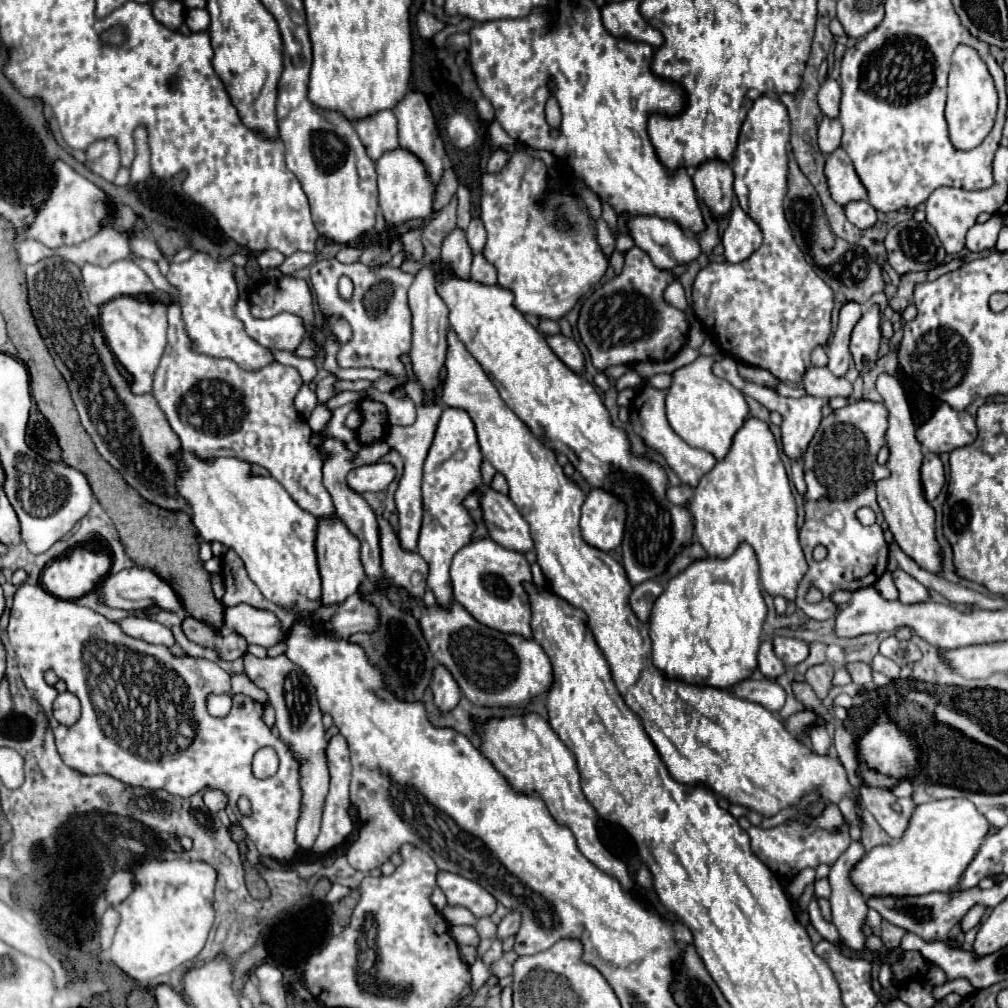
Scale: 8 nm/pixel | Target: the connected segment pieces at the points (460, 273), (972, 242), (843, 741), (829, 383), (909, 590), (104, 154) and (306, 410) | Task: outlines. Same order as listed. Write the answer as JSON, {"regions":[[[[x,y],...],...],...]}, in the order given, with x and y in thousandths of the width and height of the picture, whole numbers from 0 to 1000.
{"regions":[[[[451,226],[438,244],[438,258],[443,268],[447,268],[453,276],[463,278],[467,266],[467,246],[463,246],[461,230]]],[[[991,212],[983,214],[977,222],[967,222],[959,230],[959,246],[963,250],[975,250],[975,248],[985,248],[989,240],[989,232],[995,226],[995,216]]],[[[830,720],[828,742],[830,742],[832,754],[836,754],[836,760],[840,762],[840,768],[844,770],[844,778],[854,780],[854,774],[852,774],[852,768],[850,768],[850,754],[848,754],[848,736],[836,720]]],[[[805,363],[799,367],[795,375],[795,383],[801,391],[805,393],[816,393],[816,395],[826,395],[826,393],[838,393],[842,395],[846,389],[846,381],[840,379],[838,375],[830,375],[822,369],[818,363]]],[[[894,563],[886,565],[884,571],[886,571],[888,581],[890,581],[890,585],[892,585],[892,595],[894,595],[894,597],[898,597],[898,599],[906,599],[906,597],[922,595],[920,583],[918,583],[916,579],[912,579],[906,571],[902,571],[900,567],[896,567]]],[[[100,139],[86,147],[86,165],[92,173],[100,175],[106,181],[112,181],[120,163],[118,163],[118,149],[114,147],[112,139]]],[[[301,381],[299,387],[295,389],[295,393],[293,393],[293,405],[295,405],[295,409],[297,409],[301,415],[307,415],[309,407],[313,405],[313,389],[309,389],[309,387],[305,385],[305,381]]]]}

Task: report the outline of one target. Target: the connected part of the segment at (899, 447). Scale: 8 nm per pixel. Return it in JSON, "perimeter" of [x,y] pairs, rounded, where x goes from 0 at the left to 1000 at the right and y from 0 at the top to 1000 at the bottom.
{"perimeter":[[[874,371],[870,375],[870,389],[876,393],[876,399],[882,407],[882,425],[880,425],[880,442],[882,442],[882,458],[880,464],[884,466],[884,472],[880,476],[874,476],[870,480],[870,498],[876,506],[878,518],[882,520],[882,526],[888,532],[888,538],[892,544],[910,558],[920,567],[934,567],[936,565],[936,554],[934,554],[934,542],[928,532],[928,506],[916,492],[914,482],[914,440],[908,435],[908,421],[902,409],[902,401],[898,395],[896,385],[892,379],[882,373]]]}

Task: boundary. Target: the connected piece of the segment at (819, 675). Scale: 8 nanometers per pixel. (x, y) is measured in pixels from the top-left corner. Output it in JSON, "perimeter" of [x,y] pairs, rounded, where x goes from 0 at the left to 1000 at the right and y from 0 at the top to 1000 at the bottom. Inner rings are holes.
{"perimeter":[[[818,657],[818,659],[813,659],[813,661],[807,661],[801,665],[799,673],[801,673],[801,679],[809,685],[811,692],[816,694],[822,685],[824,685],[824,677],[826,677],[826,669],[828,669],[828,661]]]}

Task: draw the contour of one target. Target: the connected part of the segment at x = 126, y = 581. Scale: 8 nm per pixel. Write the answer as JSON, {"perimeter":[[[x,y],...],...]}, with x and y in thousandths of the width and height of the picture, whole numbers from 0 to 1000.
{"perimeter":[[[126,563],[116,569],[108,569],[98,579],[98,597],[108,603],[120,603],[126,607],[144,605],[148,601],[160,601],[164,605],[178,607],[178,595],[164,575],[158,575],[154,567],[146,563]]]}

